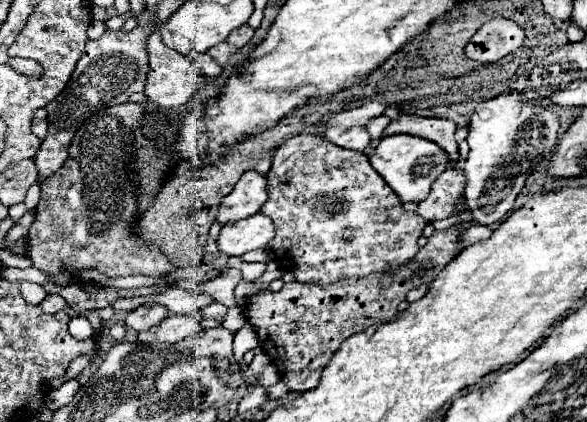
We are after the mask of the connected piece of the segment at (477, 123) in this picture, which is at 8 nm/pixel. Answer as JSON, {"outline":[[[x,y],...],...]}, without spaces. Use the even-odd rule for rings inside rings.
{"outline":[[[507,92],[493,100],[477,104],[469,124],[469,156],[463,172],[467,176],[467,188],[463,192],[465,204],[471,208],[477,224],[491,226],[505,220],[521,192],[527,172],[537,166],[541,158],[553,152],[557,144],[559,118],[545,106],[531,106],[521,92]]]}

